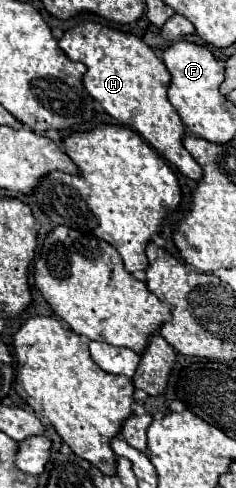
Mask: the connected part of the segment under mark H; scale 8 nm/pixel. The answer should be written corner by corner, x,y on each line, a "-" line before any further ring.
93,21
81,23
67,31
63,39
59,39
59,45
71,61
81,61
87,65
83,85
115,121
137,131
159,155
163,155
165,161
175,165
185,177
193,181
203,177
201,165
183,147
185,125
167,99
171,73
151,47
147,47
135,35
127,35

